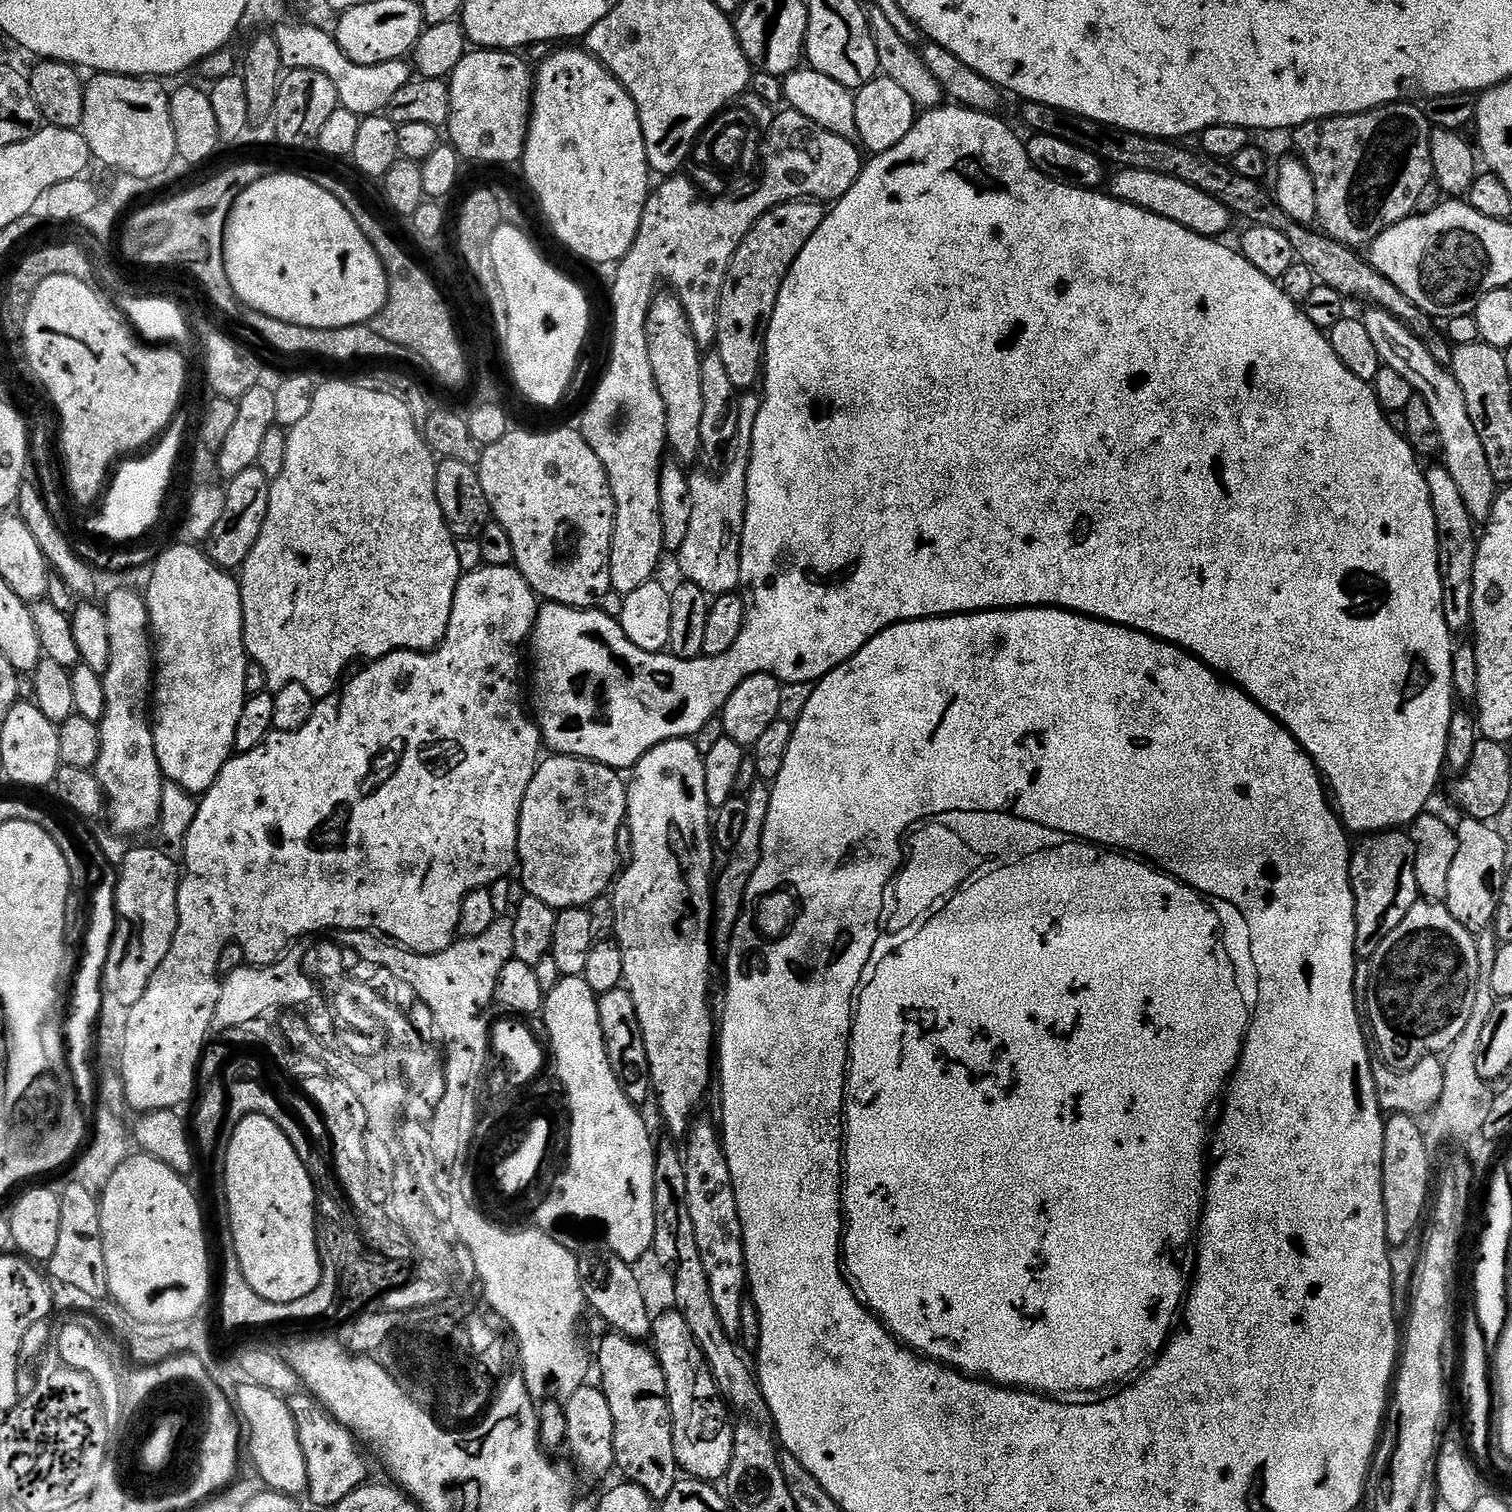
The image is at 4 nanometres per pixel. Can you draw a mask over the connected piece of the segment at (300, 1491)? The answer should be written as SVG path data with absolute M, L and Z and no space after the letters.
M253 1383L238 1390L235 1407L243 1427L248 1427L248 1448L256 1463L255 1471L264 1479L265 1489L295 1498L303 1497L308 1490L306 1458L302 1458L302 1442L298 1442L298 1430L287 1399L278 1392Z

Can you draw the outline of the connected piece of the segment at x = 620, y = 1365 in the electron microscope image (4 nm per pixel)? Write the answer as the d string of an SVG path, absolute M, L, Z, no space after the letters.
M608 1334L594 1360L600 1363L599 1387L610 1402L610 1414L614 1414L615 1467L627 1483L641 1487L655 1502L664 1501L676 1484L678 1467L666 1378L659 1359L647 1343Z

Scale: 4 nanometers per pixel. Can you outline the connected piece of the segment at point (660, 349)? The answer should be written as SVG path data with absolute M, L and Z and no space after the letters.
M657 294L652 297L652 305L648 311L646 318L646 346L650 350L650 370L654 370L654 382L658 386L658 394L662 394L662 406L666 406L666 434L668 435L668 448L671 455L679 460L685 466L691 466L696 459L701 459L702 456L702 409L704 402L702 402L702 348L698 343L695 334L692 332L692 321L689 320L686 310L684 309L684 301L680 299L679 295L668 294L672 296L663 296Z

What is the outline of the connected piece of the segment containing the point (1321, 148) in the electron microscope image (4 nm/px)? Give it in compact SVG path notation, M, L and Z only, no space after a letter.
M1401 102L1398 104L1384 104L1381 108L1371 108L1368 112L1359 112L1353 116L1329 116L1326 120L1311 120L1308 124L1295 129L1296 148L1299 159L1303 160L1304 165L1310 170L1310 174L1314 178L1314 190L1318 198L1318 210L1316 218L1319 227L1325 236L1332 237L1333 240L1348 245L1349 248L1359 249L1360 244L1363 246L1371 245L1374 238L1378 238L1378 234L1382 234L1382 230L1386 230L1390 226L1394 226L1398 222L1402 222L1408 216L1416 212L1418 206L1418 198L1421 191L1426 187L1427 183L1435 180L1440 184L1441 190L1452 198L1460 198L1469 193L1471 186L1477 178L1478 168L1476 168L1476 160L1478 164L1478 152L1475 147L1459 131L1451 132L1445 128L1433 128L1428 120L1424 117L1423 107L1417 106L1412 102Z

